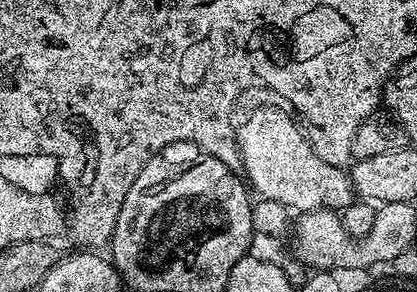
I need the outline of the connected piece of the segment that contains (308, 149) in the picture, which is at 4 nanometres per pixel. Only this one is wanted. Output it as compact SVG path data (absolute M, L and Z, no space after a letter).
M263 107L260 111L253 112L243 124L238 124L239 162L250 190L259 199L277 201L295 213L320 209L338 212L356 202L357 196L353 190L350 174L343 167L334 167L326 163L313 146L312 140L308 136L308 140L303 136L304 128L296 123L279 107Z

